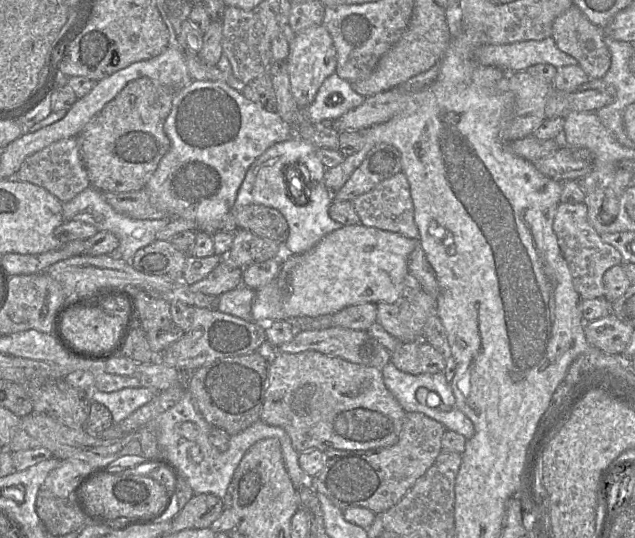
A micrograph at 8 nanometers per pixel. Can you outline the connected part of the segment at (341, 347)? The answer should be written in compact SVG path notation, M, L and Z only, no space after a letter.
M341 327L298 331L292 341L281 345L278 350L287 353L317 351L327 356L338 357L351 363L366 367L374 367L381 371L390 362L391 355L378 341L369 336L366 331L351 330Z

